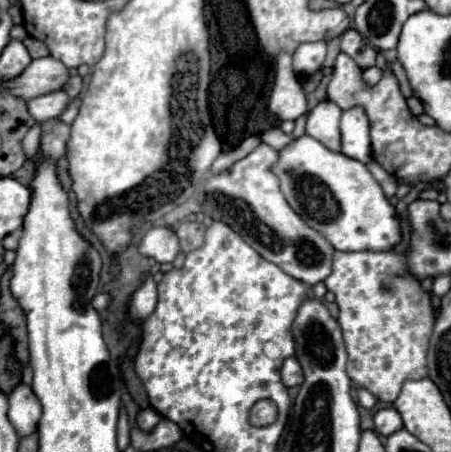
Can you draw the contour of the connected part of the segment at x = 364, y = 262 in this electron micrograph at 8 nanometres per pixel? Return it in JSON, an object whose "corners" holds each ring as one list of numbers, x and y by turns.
{"corners":[[339,252,333,254,333,272,325,278,327,290,335,294,339,306,339,326,349,352,347,374,353,388,365,388,381,402,395,402,405,380,419,380,427,376,427,346,435,324,435,310,431,294,415,282,403,266,403,254,397,252]]}

